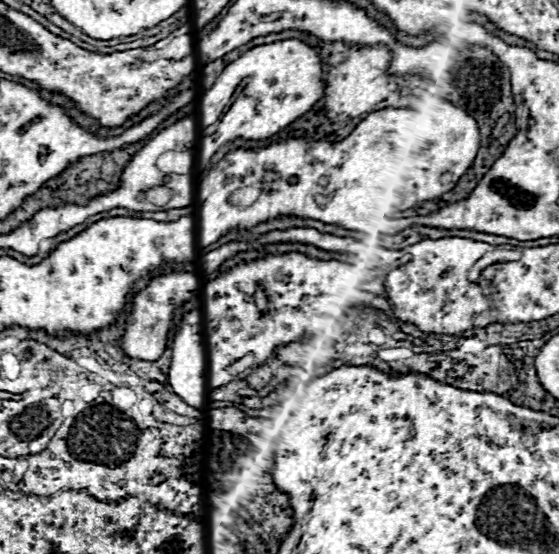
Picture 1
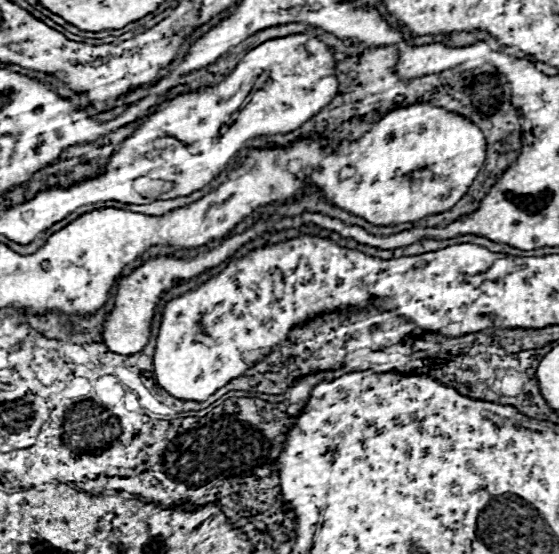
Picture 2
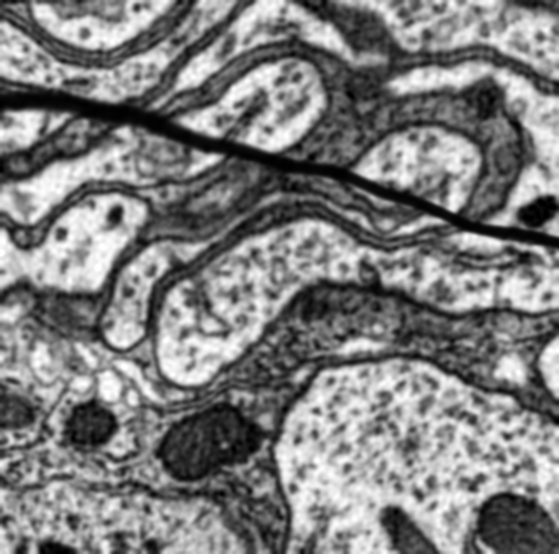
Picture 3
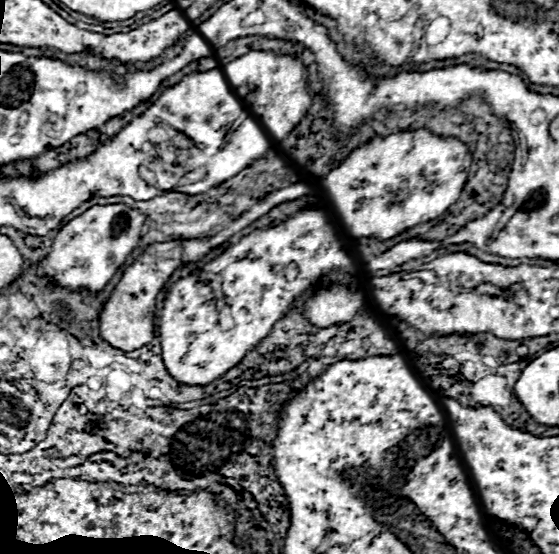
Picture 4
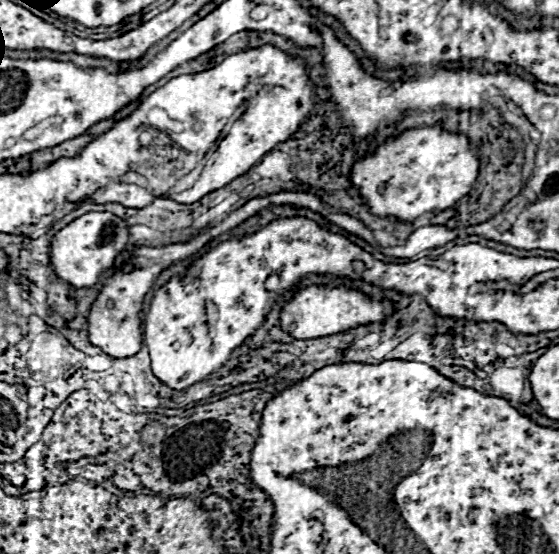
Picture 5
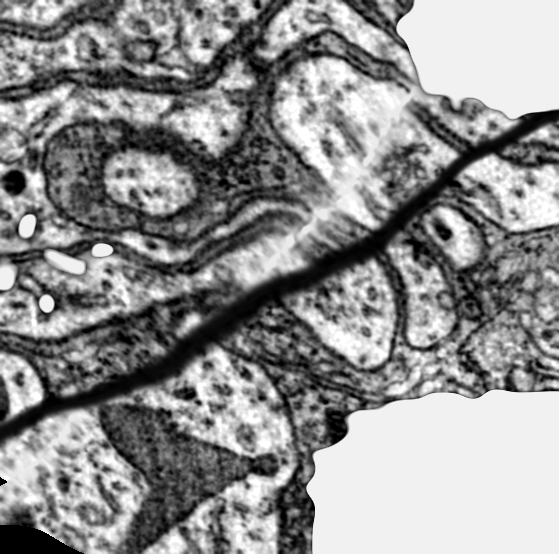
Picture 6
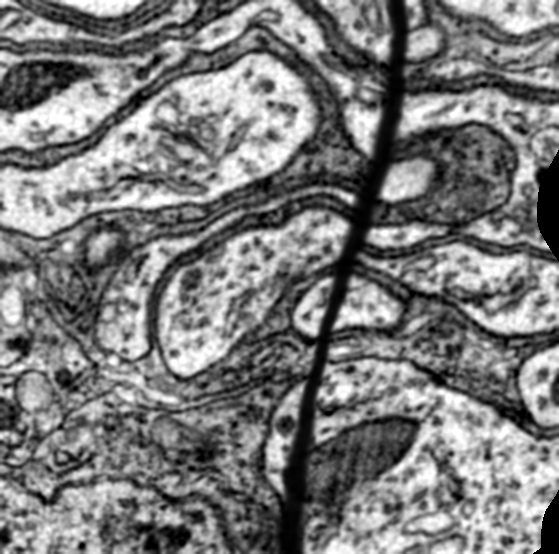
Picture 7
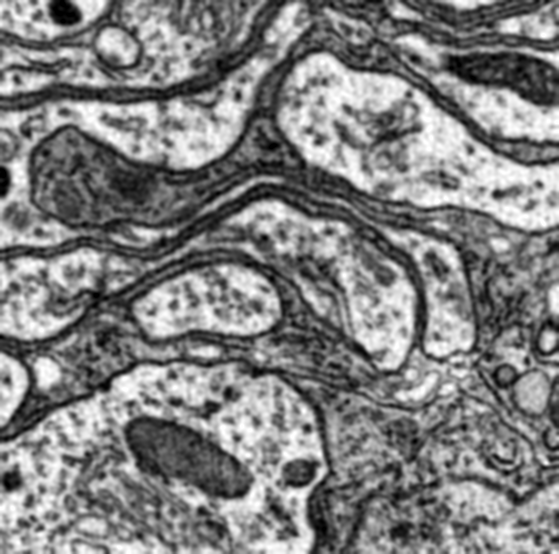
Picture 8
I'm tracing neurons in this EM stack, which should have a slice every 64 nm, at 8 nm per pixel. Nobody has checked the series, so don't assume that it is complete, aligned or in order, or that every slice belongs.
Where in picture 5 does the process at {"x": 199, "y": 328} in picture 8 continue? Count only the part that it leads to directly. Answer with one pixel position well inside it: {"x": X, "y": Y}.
{"x": 315, "y": 312}

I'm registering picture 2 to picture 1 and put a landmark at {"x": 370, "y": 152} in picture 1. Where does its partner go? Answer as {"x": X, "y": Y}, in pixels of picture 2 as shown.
{"x": 391, "y": 142}

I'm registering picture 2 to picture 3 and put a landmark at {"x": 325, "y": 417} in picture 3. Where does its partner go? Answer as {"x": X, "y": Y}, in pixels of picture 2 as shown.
{"x": 323, "y": 425}

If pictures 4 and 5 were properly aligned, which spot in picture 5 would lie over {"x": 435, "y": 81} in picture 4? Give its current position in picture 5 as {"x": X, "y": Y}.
{"x": 446, "y": 74}

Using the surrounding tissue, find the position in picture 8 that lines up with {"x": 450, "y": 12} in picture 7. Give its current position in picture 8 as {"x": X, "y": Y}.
{"x": 94, "y": 14}

